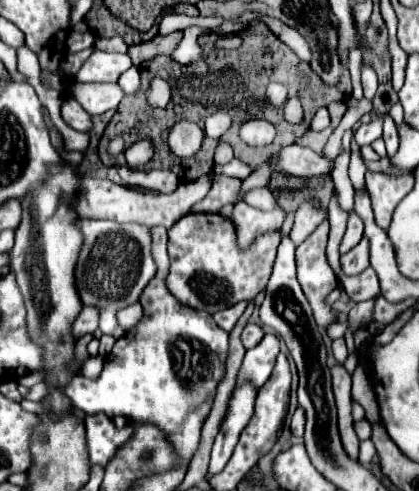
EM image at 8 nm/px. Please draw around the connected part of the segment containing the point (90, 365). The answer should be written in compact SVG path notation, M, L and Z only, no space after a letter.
M89 357L89 359L83 363L81 373L87 375L87 377L97 377L97 375L101 373L101 367L103 367L103 359L101 359L101 357Z

